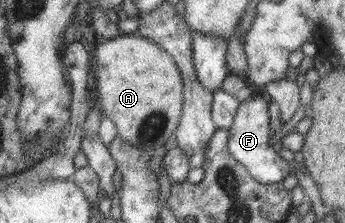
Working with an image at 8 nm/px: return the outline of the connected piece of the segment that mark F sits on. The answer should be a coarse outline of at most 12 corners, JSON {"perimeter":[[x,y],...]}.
{"perimeter":[[240,102],[227,129],[229,154],[261,184],[290,167],[269,143],[268,103]]}

